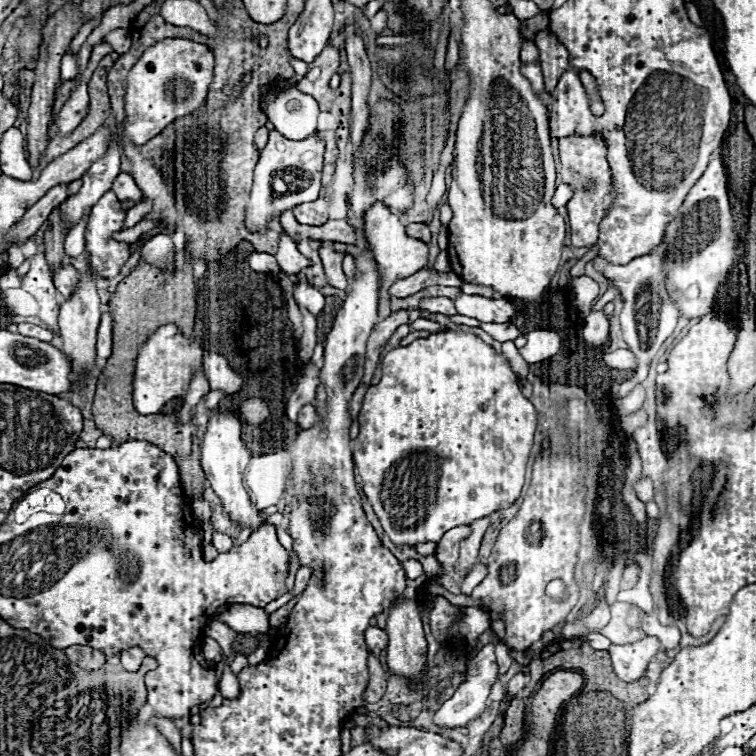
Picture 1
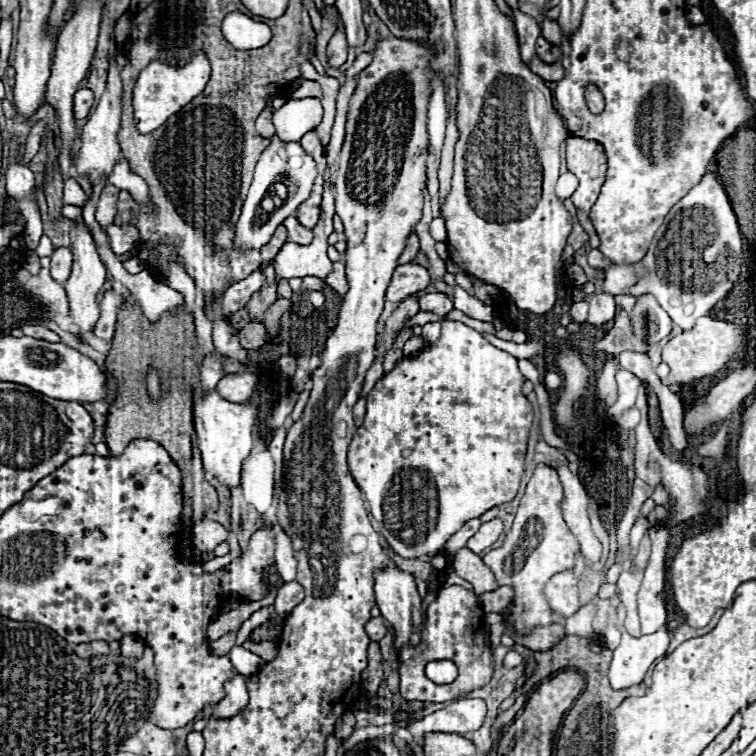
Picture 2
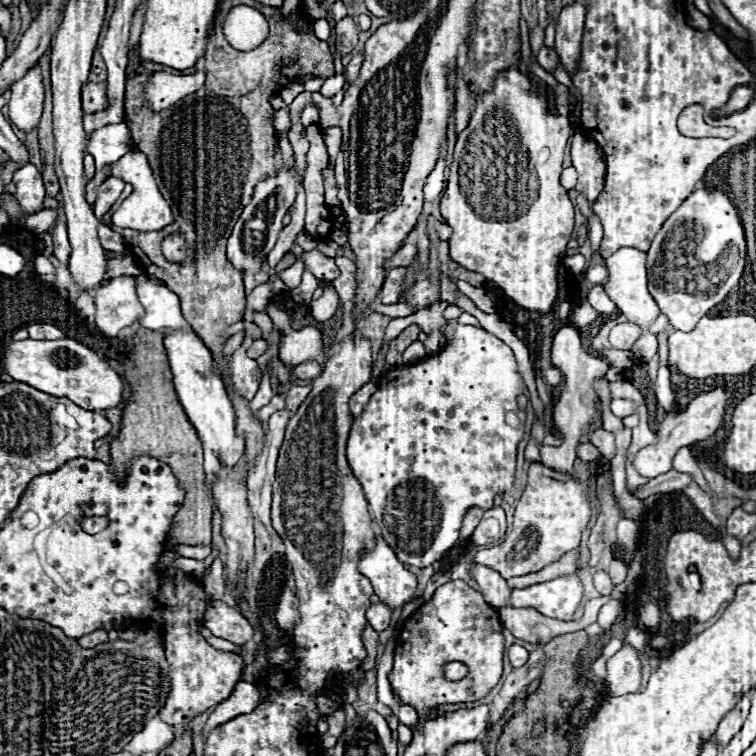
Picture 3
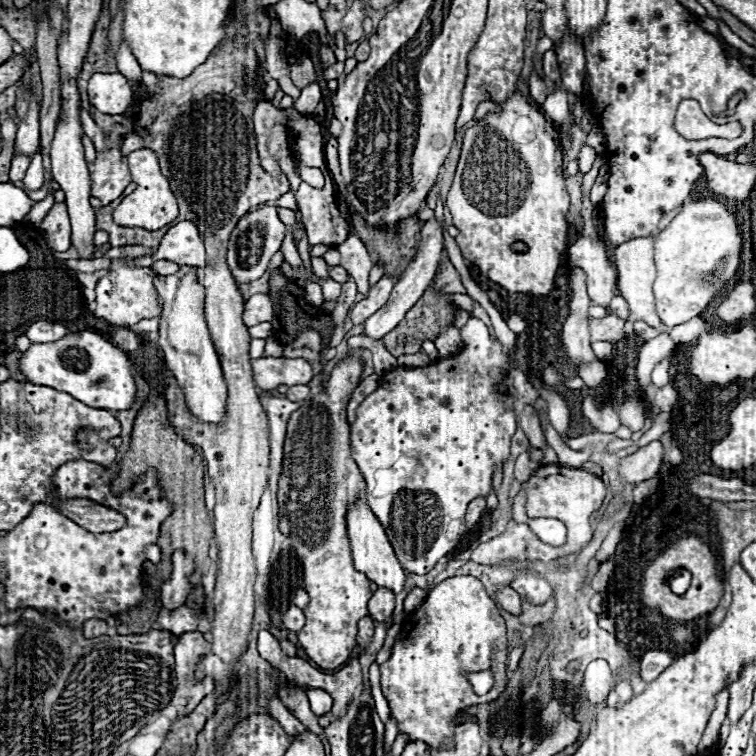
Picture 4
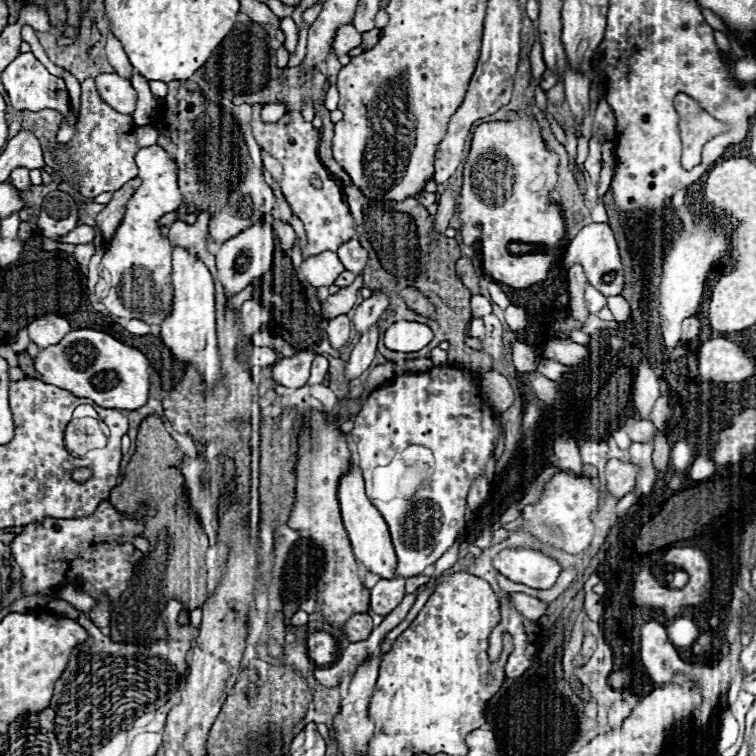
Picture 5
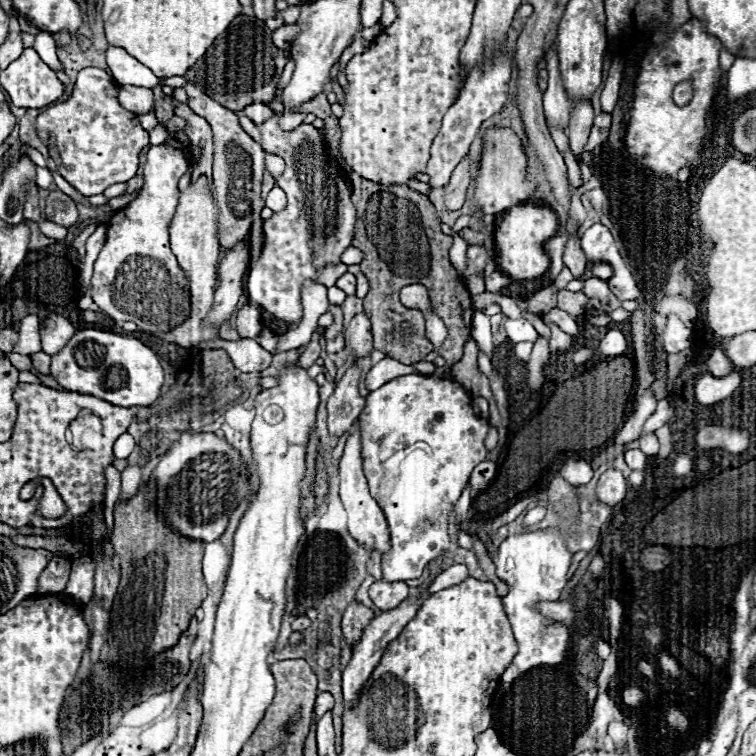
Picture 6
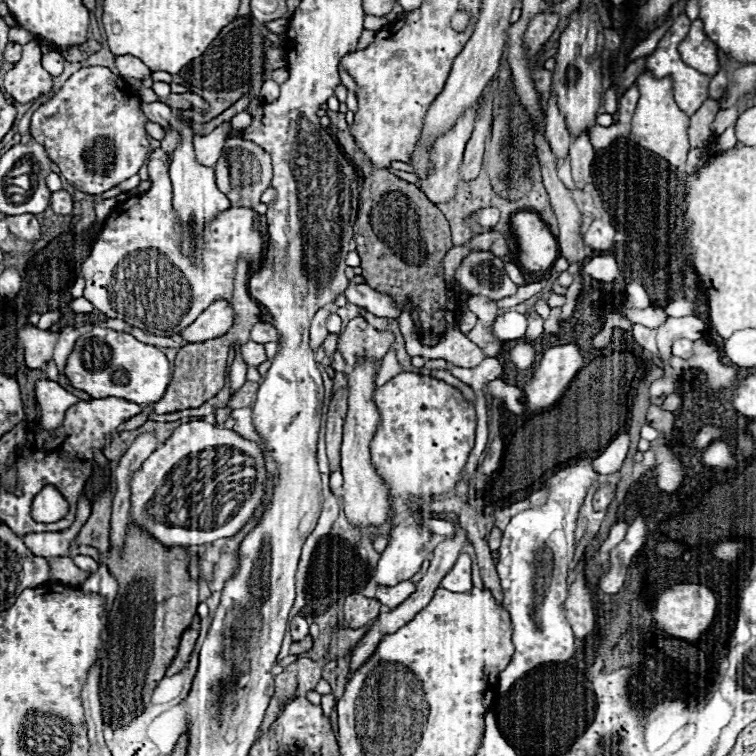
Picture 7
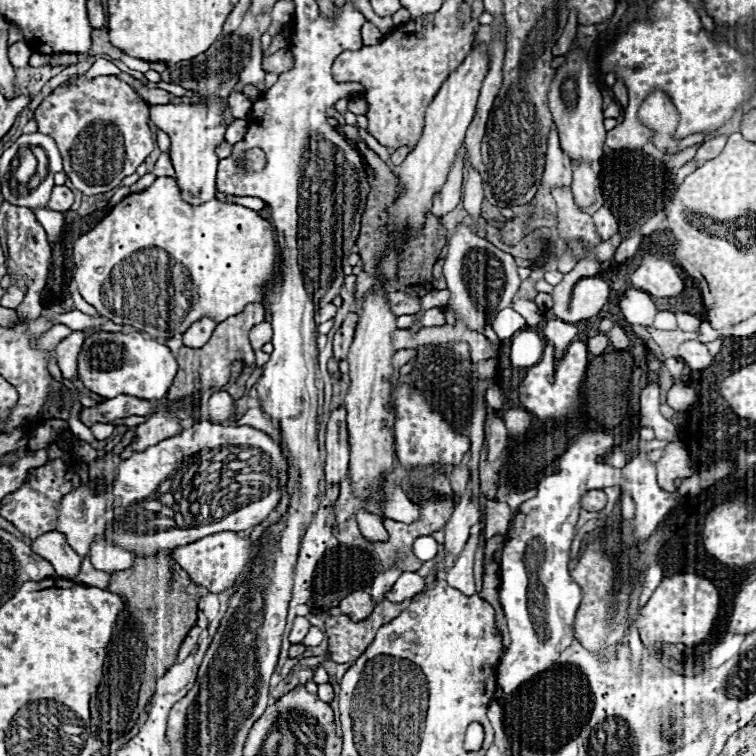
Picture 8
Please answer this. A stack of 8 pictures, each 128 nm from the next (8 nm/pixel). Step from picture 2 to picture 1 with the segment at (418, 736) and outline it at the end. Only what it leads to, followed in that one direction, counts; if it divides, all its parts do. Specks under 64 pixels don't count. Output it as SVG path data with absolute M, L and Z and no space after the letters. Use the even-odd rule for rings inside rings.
M484 646L476 658L472 658L468 670L464 672L462 684L456 688L454 696L446 700L434 714L438 726L460 728L484 712L484 702L490 694L492 684L498 678L498 666L494 656L494 646Z

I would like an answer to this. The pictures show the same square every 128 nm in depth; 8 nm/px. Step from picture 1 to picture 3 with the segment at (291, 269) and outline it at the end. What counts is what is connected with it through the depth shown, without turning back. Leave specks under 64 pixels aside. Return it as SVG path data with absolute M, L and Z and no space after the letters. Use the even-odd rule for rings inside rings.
M314 248L310 252L302 252L300 256L294 256L294 258L304 262L304 268L310 270L318 280L332 280L332 278L336 278L336 274L340 274L334 260L324 256L318 248ZM272 280L256 286L256 288L250 292L250 296L246 298L246 300L248 300L248 308L250 308L250 310L256 310L256 312L264 312L266 304L270 302L270 298L272 298Z

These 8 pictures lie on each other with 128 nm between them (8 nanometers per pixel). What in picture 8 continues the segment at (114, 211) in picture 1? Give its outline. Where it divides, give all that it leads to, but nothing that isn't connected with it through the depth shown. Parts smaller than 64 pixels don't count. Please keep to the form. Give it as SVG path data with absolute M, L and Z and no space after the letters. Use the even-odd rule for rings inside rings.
M84 76L70 78L68 86L58 86L34 112L38 122L38 132L54 138L62 158L64 158L64 174L70 178L74 188L78 188L84 196L96 196L108 190L114 190L122 178L136 172L136 168L146 160L146 156L154 150L152 130L148 126L150 106L144 102L126 82L116 76L98 76L92 80L84 80Z

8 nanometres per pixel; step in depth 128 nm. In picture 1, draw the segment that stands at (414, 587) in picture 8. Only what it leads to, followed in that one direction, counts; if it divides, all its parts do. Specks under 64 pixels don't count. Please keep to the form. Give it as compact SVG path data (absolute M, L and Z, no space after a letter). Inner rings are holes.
M380 628L366 630L366 646L374 656L380 656L380 652L386 648L386 644L388 644L388 636L384 630L380 630Z

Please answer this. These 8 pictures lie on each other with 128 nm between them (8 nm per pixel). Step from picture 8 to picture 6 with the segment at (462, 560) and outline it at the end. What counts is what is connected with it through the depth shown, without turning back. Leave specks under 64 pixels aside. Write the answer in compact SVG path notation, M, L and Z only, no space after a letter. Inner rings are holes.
M454 564L430 582L430 586L424 590L424 596L434 594L436 590L444 590L444 586L454 586L456 582L462 582L466 576L468 576L468 568L464 564Z

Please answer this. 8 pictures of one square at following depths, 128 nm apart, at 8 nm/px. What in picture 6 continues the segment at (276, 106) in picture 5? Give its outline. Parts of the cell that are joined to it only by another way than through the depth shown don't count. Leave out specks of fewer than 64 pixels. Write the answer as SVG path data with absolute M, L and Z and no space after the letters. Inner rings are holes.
M250 104L244 108L244 116L248 116L252 122L266 122L268 118L272 118L274 114L280 114L280 112L274 112L270 106L266 104Z

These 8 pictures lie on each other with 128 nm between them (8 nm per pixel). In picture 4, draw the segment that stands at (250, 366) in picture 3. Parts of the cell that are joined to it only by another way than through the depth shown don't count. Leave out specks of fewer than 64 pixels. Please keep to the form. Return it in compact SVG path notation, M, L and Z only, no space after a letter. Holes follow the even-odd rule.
M256 358L250 360L252 364L252 378L260 390L274 390L280 384L298 386L308 384L314 376L312 366L302 360L288 360L288 358Z

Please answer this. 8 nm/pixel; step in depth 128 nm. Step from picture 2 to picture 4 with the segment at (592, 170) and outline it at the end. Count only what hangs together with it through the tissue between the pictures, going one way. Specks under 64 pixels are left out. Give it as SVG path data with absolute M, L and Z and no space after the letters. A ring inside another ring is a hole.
M584 144L584 146L580 148L580 152L578 152L578 166L580 166L580 172L582 172L582 174L586 174L586 172L592 170L592 164L594 164L596 156L598 156L598 154L596 154L596 150L594 150L592 146Z

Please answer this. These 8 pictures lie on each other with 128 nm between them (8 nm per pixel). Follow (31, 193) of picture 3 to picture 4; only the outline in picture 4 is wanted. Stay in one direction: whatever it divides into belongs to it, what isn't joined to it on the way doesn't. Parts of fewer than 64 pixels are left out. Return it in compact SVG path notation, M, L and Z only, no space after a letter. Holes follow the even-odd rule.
M34 154L32 162L24 174L24 190L38 190L44 184L44 168L42 168L42 154Z

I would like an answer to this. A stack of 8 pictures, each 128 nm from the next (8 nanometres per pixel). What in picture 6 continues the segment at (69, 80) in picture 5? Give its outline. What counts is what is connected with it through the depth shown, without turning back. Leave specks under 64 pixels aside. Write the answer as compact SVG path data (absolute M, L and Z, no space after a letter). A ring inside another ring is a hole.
M40 32L40 34L36 36L34 50L40 54L40 58L42 58L52 70L56 70L56 72L58 72L58 70L64 72L60 60L56 58L56 44L54 44L54 40L52 40L52 36L50 36L48 32Z

